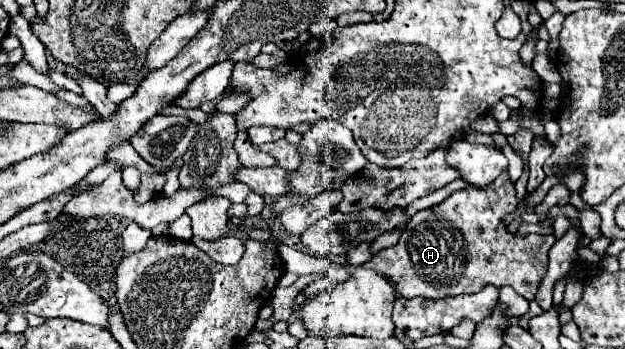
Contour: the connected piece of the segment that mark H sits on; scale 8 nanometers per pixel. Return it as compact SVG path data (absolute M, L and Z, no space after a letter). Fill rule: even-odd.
M501 174L485 188L465 188L445 202L417 212L399 242L363 264L395 282L397 294L405 298L449 298L473 294L483 284L500 288L513 286L527 300L535 298L537 286L547 274L547 252L555 244L555 234L509 232L505 216L517 210L515 186L509 174ZM449 234L449 242L445 238Z

